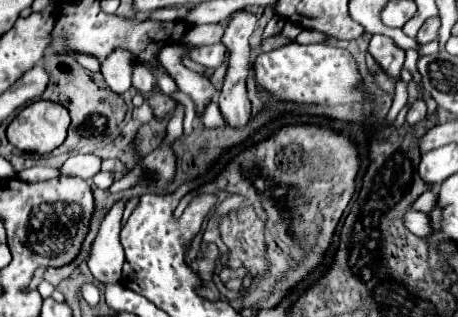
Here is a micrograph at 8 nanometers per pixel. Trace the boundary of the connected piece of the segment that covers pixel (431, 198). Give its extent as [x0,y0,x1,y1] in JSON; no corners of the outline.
[415,190,437,212]

